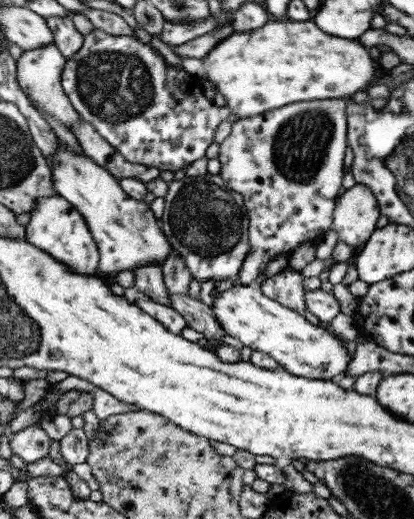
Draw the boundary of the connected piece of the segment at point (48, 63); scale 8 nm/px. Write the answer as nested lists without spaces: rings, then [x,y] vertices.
[[[52,43],[36,50],[23,51],[17,61],[17,79],[19,85],[31,102],[37,104],[37,108],[45,110],[47,114],[51,114],[66,129],[69,126],[73,126],[73,124],[77,124],[80,119],[79,114],[72,108],[68,97],[64,94],[61,87],[61,72],[65,58],[58,47]]]

